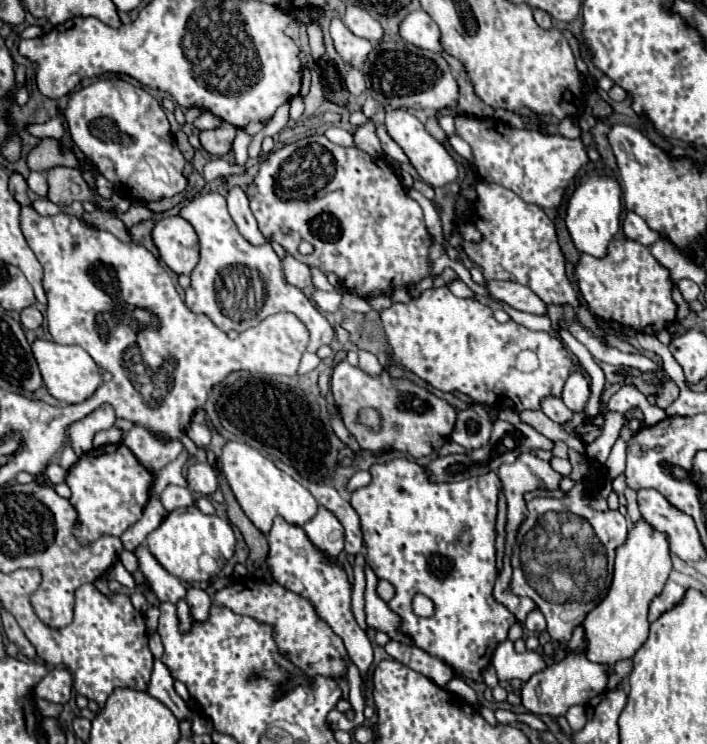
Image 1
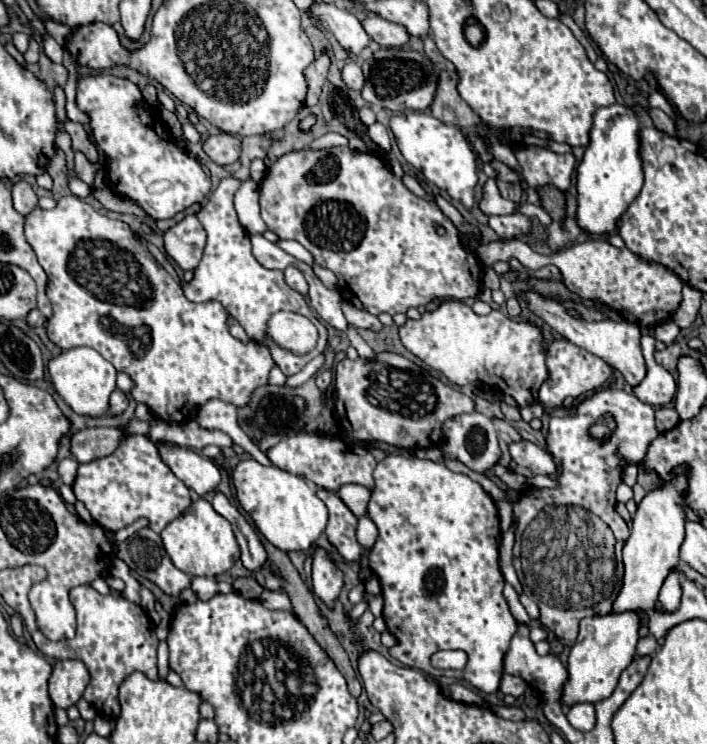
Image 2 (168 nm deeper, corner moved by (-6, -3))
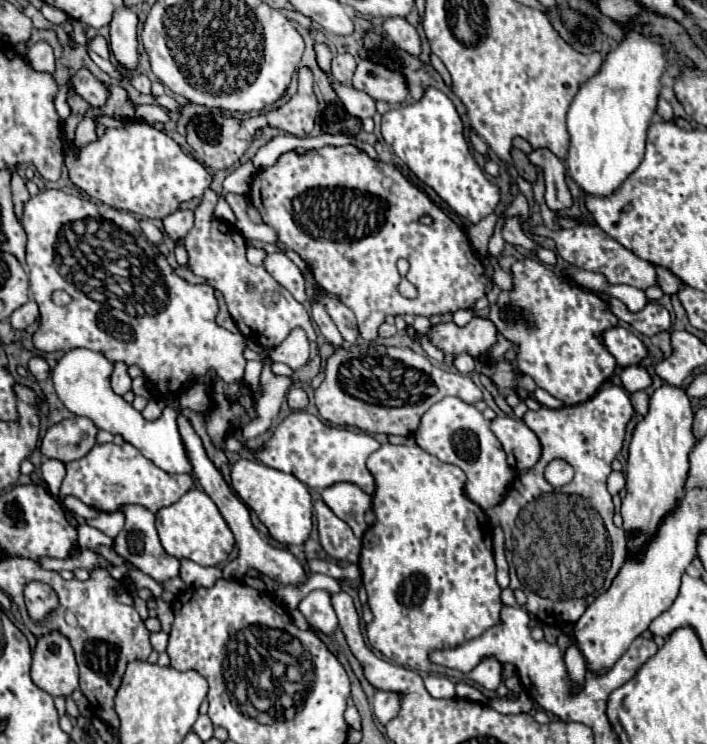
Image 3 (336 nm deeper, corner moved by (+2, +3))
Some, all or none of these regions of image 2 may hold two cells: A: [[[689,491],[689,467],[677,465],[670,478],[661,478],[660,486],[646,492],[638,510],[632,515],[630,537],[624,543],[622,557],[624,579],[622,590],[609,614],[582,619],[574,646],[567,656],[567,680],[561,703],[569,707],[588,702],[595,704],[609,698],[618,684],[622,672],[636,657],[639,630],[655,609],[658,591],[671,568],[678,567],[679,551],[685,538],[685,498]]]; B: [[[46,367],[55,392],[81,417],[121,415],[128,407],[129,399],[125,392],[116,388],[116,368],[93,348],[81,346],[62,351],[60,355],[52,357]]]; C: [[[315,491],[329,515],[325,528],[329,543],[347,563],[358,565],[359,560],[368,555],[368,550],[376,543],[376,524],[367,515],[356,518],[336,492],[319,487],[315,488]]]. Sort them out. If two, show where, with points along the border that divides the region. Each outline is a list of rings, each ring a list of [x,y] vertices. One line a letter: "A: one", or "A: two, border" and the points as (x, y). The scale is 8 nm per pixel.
A: two, border (613, 611), (640, 609), (649, 614)
B: two, border (116, 388), (109, 395), (109, 414)
C: two, border (359, 518), (356, 527), (356, 539), (367, 550)

